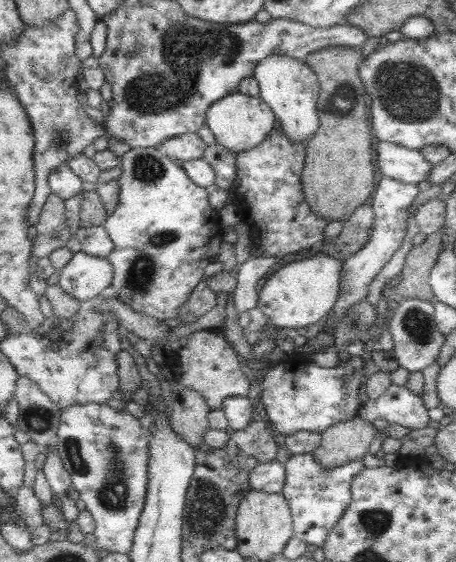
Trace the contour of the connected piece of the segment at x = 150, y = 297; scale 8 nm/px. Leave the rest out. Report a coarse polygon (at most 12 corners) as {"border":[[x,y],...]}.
{"border":[[156,147],[121,161],[112,289],[178,318],[220,242],[208,190]]}

